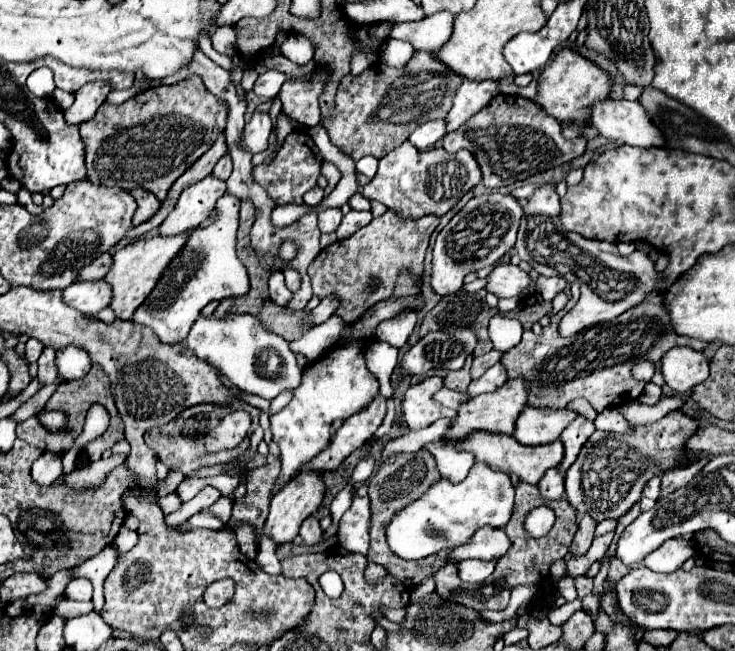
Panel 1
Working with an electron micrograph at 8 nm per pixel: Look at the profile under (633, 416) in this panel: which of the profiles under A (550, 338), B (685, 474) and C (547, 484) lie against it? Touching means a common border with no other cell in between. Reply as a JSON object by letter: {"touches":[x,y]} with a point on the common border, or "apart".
{"A":{"touches":[627,403]},"B":"apart","C":"apart"}

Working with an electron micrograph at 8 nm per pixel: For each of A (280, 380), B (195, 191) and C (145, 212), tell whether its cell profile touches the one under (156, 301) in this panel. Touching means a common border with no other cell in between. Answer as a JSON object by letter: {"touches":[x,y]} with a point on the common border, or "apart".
{"A":{"touches":[190,327]},"B":{"touches":[216,201]},"C":"apart"}

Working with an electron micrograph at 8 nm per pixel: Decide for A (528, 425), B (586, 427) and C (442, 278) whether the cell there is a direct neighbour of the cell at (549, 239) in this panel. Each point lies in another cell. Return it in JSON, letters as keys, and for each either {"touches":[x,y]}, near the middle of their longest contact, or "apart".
{"A":"apart","B":"apart","C":{"touches":[517,229]}}

